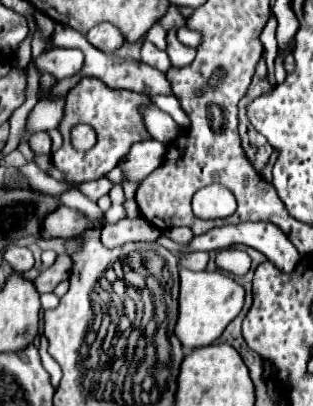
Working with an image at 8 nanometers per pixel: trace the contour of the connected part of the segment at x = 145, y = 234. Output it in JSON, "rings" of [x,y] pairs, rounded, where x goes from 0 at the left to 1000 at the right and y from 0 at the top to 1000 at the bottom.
{"rings":[[[393,539],[380,549],[335,549],[323,564],[323,594],[335,608],[380,608],[412,594],[489,594],[514,579],[514,569],[470,549],[470,539]]]}

